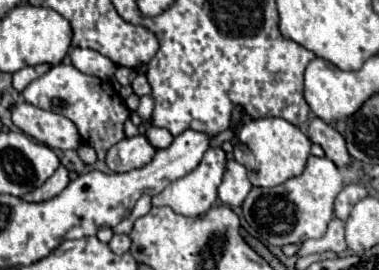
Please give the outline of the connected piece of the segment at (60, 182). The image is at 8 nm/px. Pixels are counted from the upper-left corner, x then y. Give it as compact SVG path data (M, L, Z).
M60 165L60 167L56 169L56 173L54 173L42 187L38 187L38 189L22 195L22 199L24 199L24 201L30 201L30 203L48 201L48 199L60 195L60 193L66 189L68 181L70 181L70 179L68 179L68 171L66 171L66 167Z

